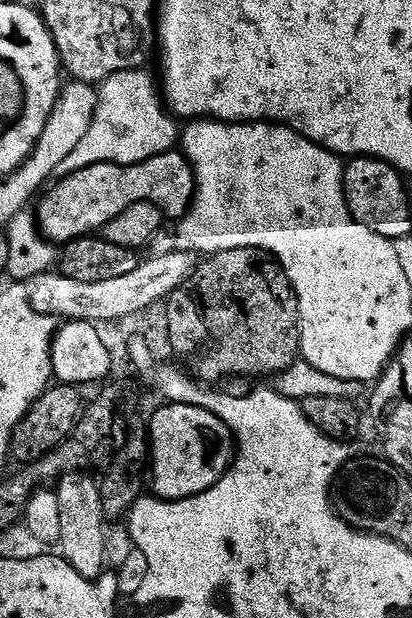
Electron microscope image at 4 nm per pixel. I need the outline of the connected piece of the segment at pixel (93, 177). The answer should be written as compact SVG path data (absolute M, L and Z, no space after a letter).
M173 150L158 154L154 158L146 158L137 164L95 164L86 166L69 176L61 176L39 197L40 209L36 208L34 213L41 237L53 245L63 246L83 236L99 233L110 222L114 222L118 214L130 210L130 206L138 206L138 202L158 206L165 221L179 222L192 207L195 196L196 175L192 169L192 163L184 157L183 151Z

